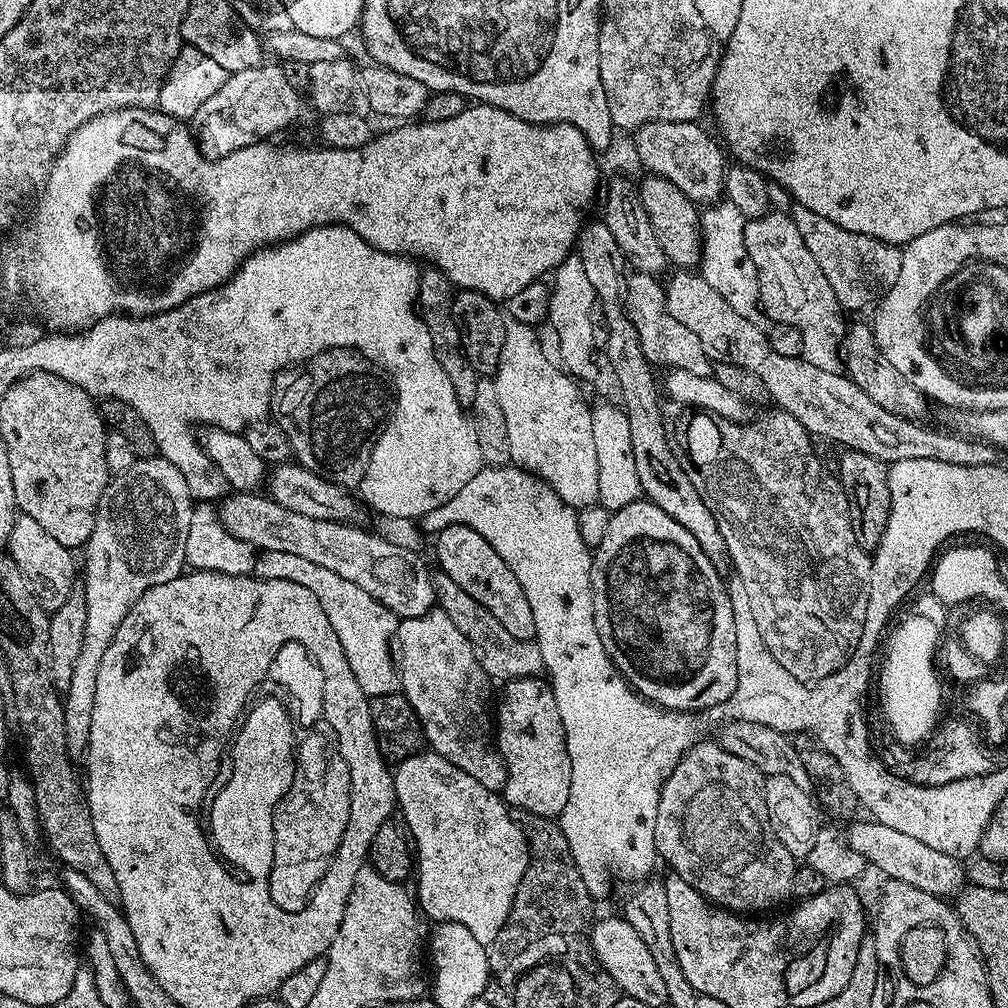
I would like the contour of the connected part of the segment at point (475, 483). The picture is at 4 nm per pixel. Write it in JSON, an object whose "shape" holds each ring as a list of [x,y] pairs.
{"shape":[[[485,466],[480,469],[478,474],[474,474],[474,478],[470,478],[470,482],[466,482],[466,486],[462,486],[462,490],[458,490],[458,494],[454,494],[454,498],[450,498],[450,502],[438,506],[438,510],[430,510],[430,514],[419,517],[418,520],[420,531],[428,538],[435,537],[437,532],[446,530],[448,524],[465,524],[470,526],[470,530],[478,530],[478,534],[482,534],[482,538],[486,538],[486,542],[490,542],[490,546],[494,546],[494,550],[498,550],[498,558],[502,558],[502,562],[506,562],[506,566],[510,566],[510,570],[514,570],[514,578],[518,578],[518,586],[522,586],[522,594],[526,594],[526,602],[530,602],[530,614],[534,614],[534,630],[536,631],[534,639],[540,647],[544,672],[552,685],[552,693],[556,699],[558,714],[562,718],[566,750],[570,754],[570,797],[567,798],[566,808],[563,810],[562,815],[558,817],[558,823],[564,835],[566,835],[571,854],[574,856],[575,865],[579,868],[579,874],[582,875],[582,880],[586,883],[588,892],[594,898],[600,898],[609,890],[612,880],[616,878],[636,880],[635,882],[647,879],[652,874],[650,872],[655,864],[658,864],[654,824],[657,821],[658,798],[660,797],[661,786],[681,759],[679,756],[676,756],[677,760],[668,760],[668,756],[644,756],[644,752],[648,752],[648,748],[644,748],[644,744],[652,744],[652,740],[664,740],[664,736],[660,736],[660,732],[664,732],[664,728],[660,728],[660,724],[656,724],[656,736],[652,736],[652,732],[648,732],[648,728],[652,728],[652,724],[648,724],[648,720],[652,720],[652,716],[648,716],[648,712],[654,711],[657,705],[645,700],[621,676],[619,670],[613,666],[612,659],[606,654],[606,650],[600,641],[598,626],[594,622],[592,550],[582,538],[577,509],[564,502],[545,480],[527,470],[523,470],[519,466]]]}

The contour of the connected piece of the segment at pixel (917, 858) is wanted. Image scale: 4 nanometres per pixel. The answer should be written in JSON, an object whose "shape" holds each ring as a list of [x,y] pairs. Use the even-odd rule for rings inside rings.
{"shape":[[[871,818],[857,819],[857,824],[849,823],[846,835],[850,846],[869,865],[872,864],[881,872],[881,877],[898,882],[906,882],[910,886],[918,886],[918,890],[926,890],[926,894],[934,894],[941,898],[952,898],[965,887],[964,868],[959,859],[942,850],[934,850],[926,846],[918,838],[902,830],[893,830],[889,824],[883,824]]]}

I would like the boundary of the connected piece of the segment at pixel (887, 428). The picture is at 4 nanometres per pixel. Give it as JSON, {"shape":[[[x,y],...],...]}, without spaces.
{"shape":[[[676,270],[666,280],[664,293],[666,306],[682,326],[686,326],[702,342],[702,350],[722,364],[742,366],[750,374],[758,374],[766,382],[771,403],[779,411],[789,412],[813,437],[844,444],[845,449],[870,454],[891,466],[894,462],[906,462],[910,458],[930,458],[930,462],[950,462],[950,466],[986,466],[1000,464],[1001,449],[995,444],[984,444],[971,436],[962,436],[955,430],[943,432],[940,428],[927,428],[915,419],[899,416],[874,402],[866,390],[862,390],[843,371],[821,370],[806,362],[803,355],[778,354],[770,346],[768,333],[758,330],[754,322],[742,318],[738,310],[706,282],[699,271]]]}

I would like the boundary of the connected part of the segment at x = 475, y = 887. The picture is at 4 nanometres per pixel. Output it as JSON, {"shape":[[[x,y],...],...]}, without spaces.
{"shape":[[[431,750],[415,752],[412,756],[406,757],[405,760],[399,761],[395,765],[391,791],[396,792],[396,804],[400,807],[401,818],[399,817],[399,819],[414,845],[414,881],[416,880],[414,899],[419,911],[425,917],[428,915],[430,919],[434,920],[433,922],[441,924],[461,923],[462,926],[466,926],[470,930],[470,934],[477,939],[478,943],[483,946],[491,945],[492,940],[498,934],[498,930],[502,930],[502,926],[514,906],[514,898],[518,894],[522,874],[526,874],[526,866],[528,865],[528,843],[522,834],[522,830],[518,830],[514,818],[510,818],[509,805],[504,803],[500,792],[486,790],[486,786],[482,786],[482,782],[478,782],[478,778],[470,778],[470,774],[466,774],[466,770],[458,770],[458,766],[454,766],[454,762],[442,758],[437,752]]]}

